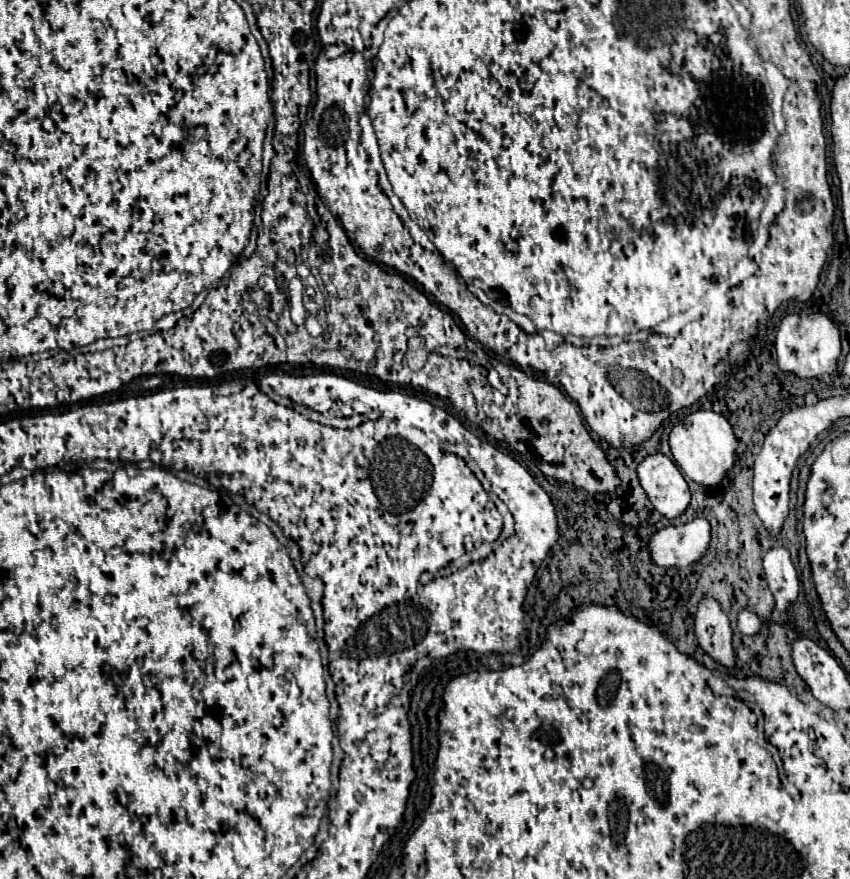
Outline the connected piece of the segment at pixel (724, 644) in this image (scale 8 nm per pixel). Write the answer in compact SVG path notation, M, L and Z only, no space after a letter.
M705 595L699 601L695 613L695 635L705 653L709 653L715 661L725 667L735 665L735 653L731 647L731 623L719 601L711 595Z

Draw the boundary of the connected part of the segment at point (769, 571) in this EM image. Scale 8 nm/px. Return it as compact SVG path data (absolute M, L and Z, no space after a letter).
M773 547L763 557L763 569L765 579L769 583L769 589L775 595L775 609L773 609L773 621L787 623L787 605L795 601L799 593L799 579L797 571L791 563L789 551L785 547Z

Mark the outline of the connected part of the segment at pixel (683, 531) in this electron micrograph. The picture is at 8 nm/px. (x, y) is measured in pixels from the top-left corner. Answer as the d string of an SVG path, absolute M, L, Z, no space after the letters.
M695 517L685 525L669 525L649 537L653 563L661 567L687 567L697 561L711 539L709 521Z

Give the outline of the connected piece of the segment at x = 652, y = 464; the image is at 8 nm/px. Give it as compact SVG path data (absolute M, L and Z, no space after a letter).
M657 451L653 455L647 455L637 465L637 477L651 505L663 517L675 519L687 509L691 501L689 487L679 467L663 453Z

